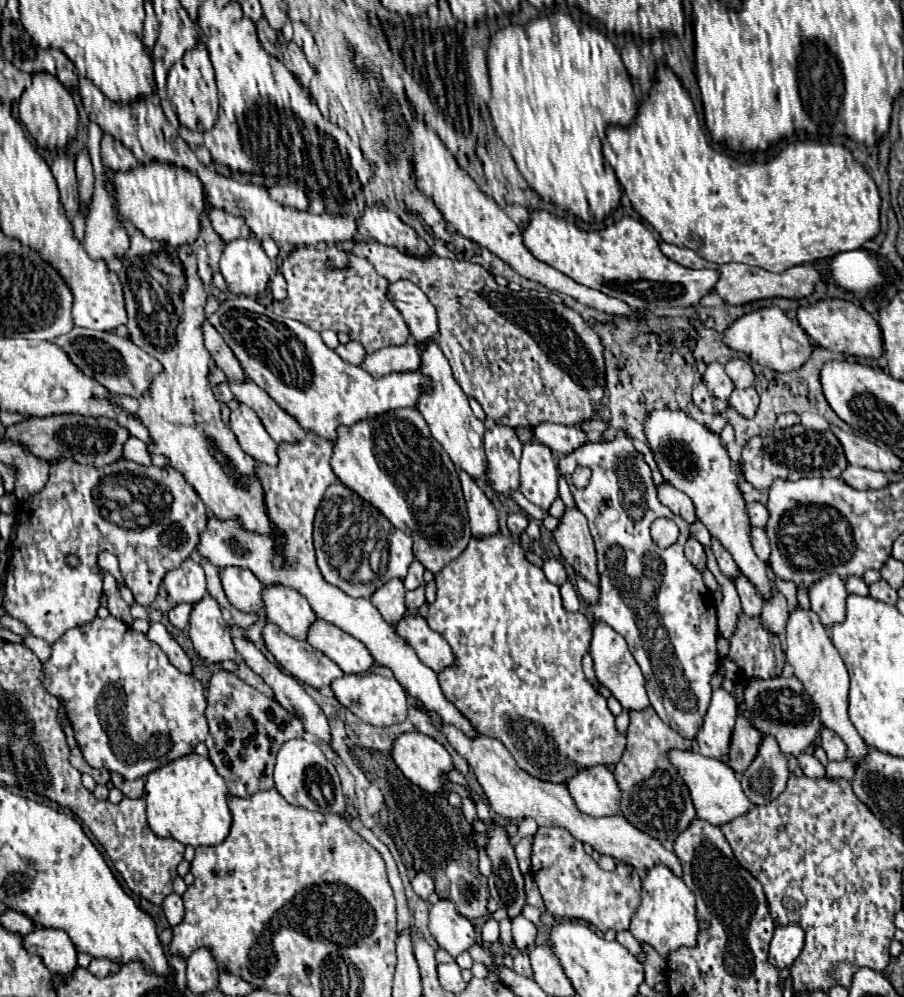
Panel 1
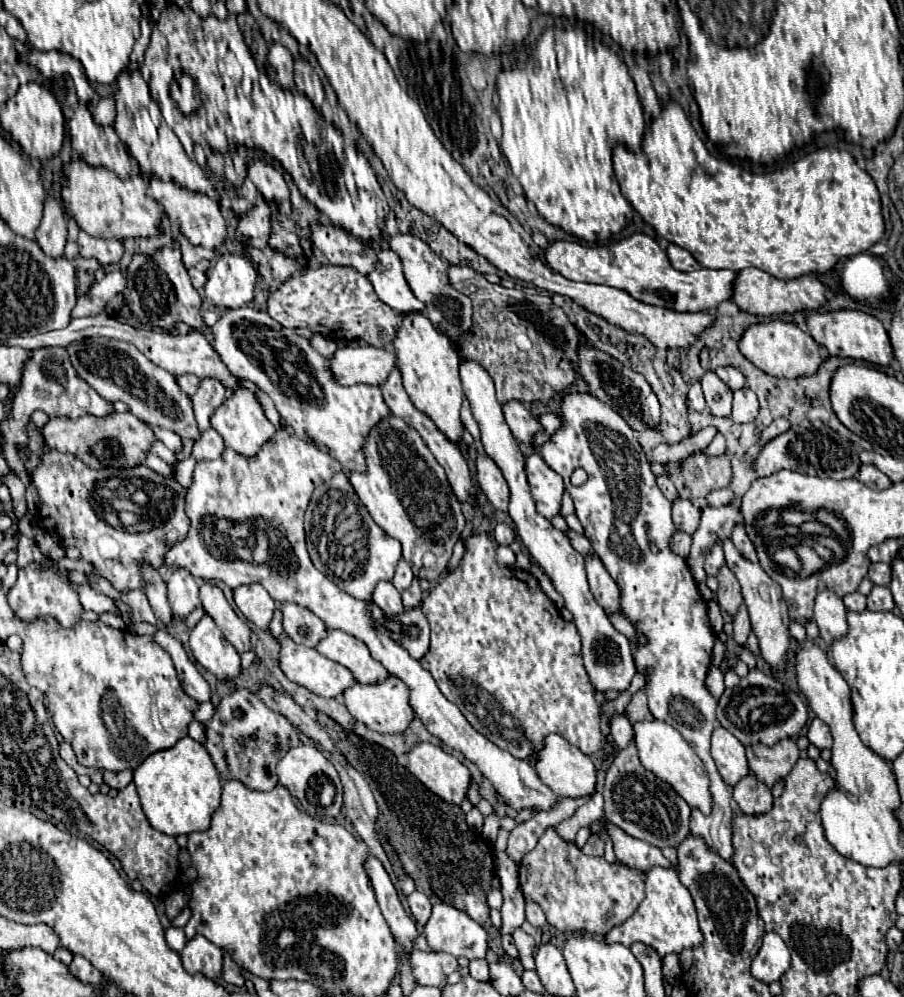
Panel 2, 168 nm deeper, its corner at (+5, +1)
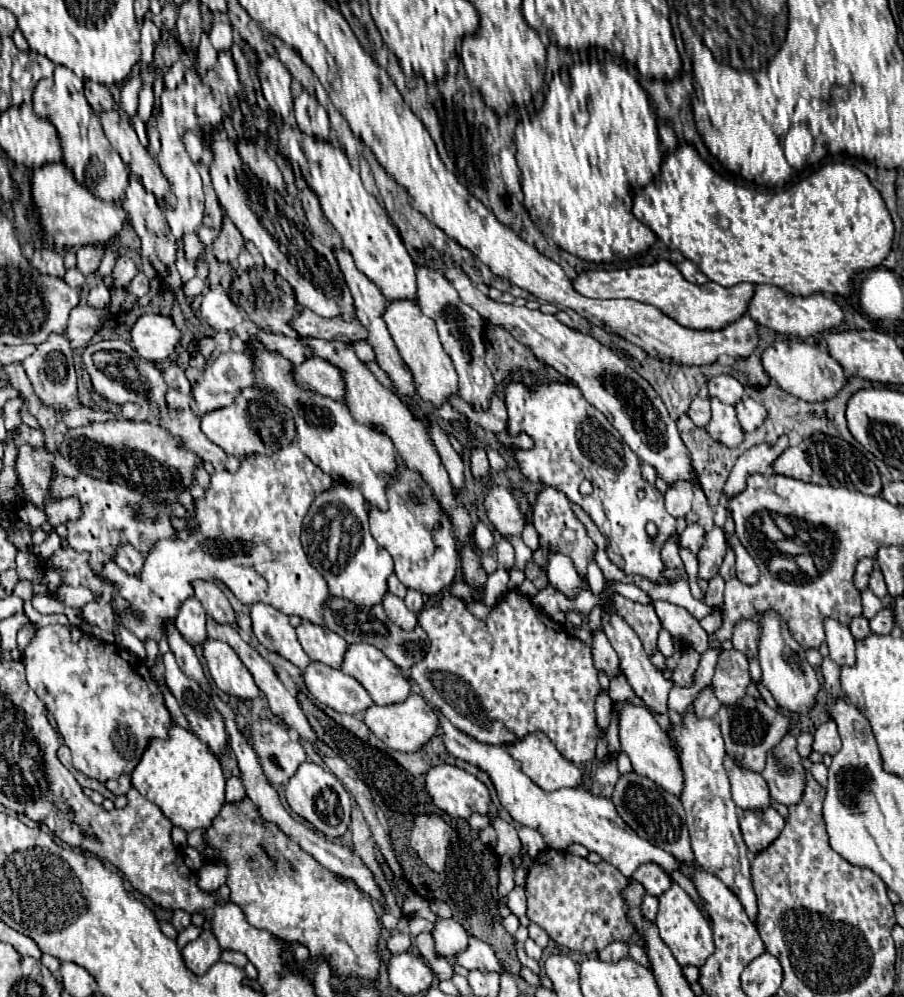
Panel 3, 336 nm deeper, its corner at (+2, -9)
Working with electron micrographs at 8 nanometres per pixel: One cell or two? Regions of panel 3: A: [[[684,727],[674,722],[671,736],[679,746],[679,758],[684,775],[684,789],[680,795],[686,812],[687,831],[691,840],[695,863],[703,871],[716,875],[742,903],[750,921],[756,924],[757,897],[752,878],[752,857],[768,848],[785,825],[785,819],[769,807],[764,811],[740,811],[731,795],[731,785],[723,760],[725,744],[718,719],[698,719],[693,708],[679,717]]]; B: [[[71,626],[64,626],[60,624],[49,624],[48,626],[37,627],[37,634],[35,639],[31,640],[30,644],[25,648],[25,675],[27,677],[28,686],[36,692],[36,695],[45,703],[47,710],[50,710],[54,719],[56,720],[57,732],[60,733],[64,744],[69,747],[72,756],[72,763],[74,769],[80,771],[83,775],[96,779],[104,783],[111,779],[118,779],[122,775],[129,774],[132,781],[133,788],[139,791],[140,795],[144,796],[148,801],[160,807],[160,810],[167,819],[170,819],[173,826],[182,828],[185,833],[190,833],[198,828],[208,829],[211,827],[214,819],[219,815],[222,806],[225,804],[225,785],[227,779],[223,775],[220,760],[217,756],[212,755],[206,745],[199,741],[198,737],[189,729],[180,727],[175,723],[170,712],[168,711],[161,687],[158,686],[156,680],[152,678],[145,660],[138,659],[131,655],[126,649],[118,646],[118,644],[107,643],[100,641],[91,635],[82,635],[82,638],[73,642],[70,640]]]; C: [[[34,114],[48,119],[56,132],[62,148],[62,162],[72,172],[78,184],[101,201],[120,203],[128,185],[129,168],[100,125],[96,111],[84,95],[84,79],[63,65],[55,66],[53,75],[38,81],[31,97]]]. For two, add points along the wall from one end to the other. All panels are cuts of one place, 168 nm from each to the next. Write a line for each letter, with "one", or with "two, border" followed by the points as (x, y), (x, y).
A: two, border (741, 812), (738, 818), (739, 829), (751, 857)
B: two, border (176, 723), (167, 731), (165, 738), (153, 737), (148, 741), (130, 774)
C: one

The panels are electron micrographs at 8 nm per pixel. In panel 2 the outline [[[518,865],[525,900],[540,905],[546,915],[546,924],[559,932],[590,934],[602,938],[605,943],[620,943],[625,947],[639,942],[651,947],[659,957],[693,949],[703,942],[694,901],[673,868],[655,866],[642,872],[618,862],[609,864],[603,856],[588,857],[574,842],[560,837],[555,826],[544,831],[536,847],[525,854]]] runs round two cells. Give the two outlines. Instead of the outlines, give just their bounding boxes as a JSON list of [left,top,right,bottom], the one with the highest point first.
[[519,826,644,938],[602,866,703,957]]

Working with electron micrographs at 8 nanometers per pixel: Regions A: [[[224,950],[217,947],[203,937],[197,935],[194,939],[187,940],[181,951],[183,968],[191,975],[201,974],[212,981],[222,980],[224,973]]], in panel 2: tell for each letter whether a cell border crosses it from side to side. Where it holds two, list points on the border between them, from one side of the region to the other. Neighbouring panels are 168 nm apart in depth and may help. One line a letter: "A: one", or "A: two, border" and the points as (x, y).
A: one

